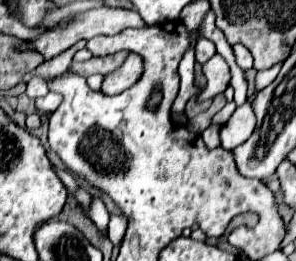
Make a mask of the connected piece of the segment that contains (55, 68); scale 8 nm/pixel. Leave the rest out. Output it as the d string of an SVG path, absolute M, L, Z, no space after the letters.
M85 40L78 41L76 44L65 50L63 53L50 60L45 61L34 71L25 75L22 79L22 82L28 83L29 79L35 76L43 77L43 79L48 81L49 79L56 77L57 75L61 75L61 73L64 73L70 66L75 53L78 50L85 48L85 46Z

